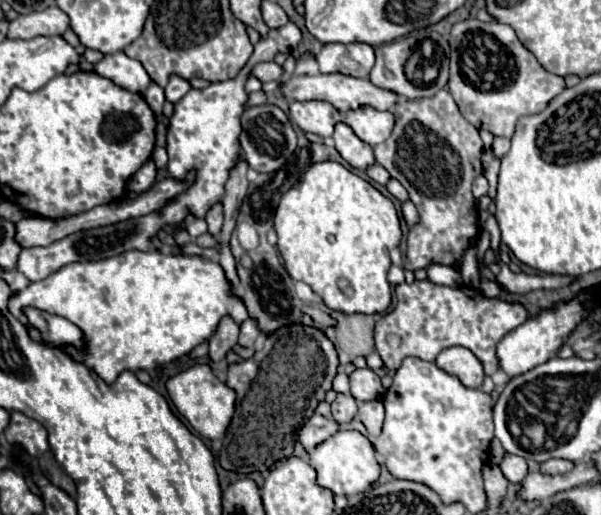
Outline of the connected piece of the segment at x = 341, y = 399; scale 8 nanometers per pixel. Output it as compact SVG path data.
M338 393L336 401L332 403L332 417L338 423L348 423L356 415L356 409L358 409L358 403L356 403L356 399L350 393L348 395Z

